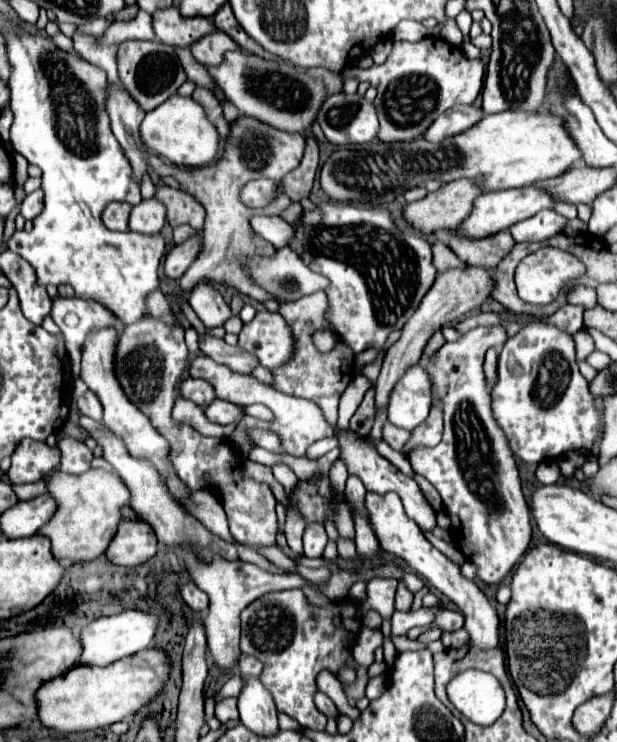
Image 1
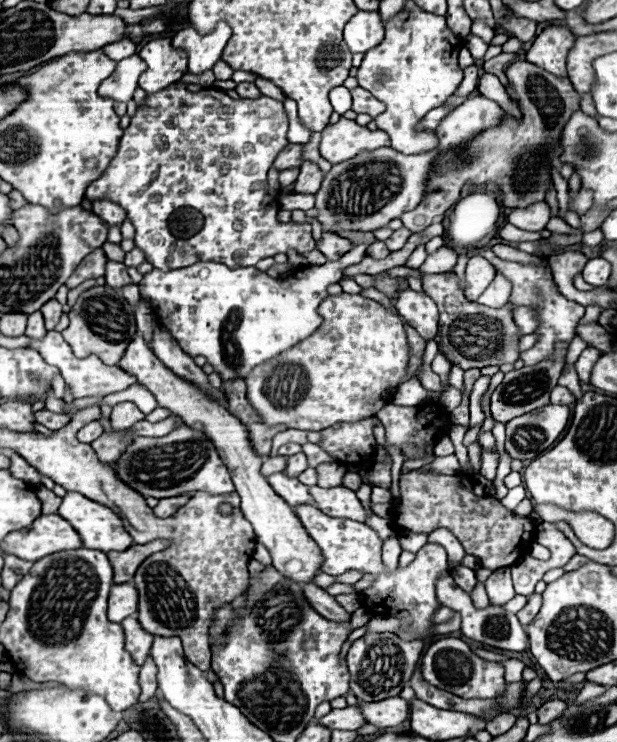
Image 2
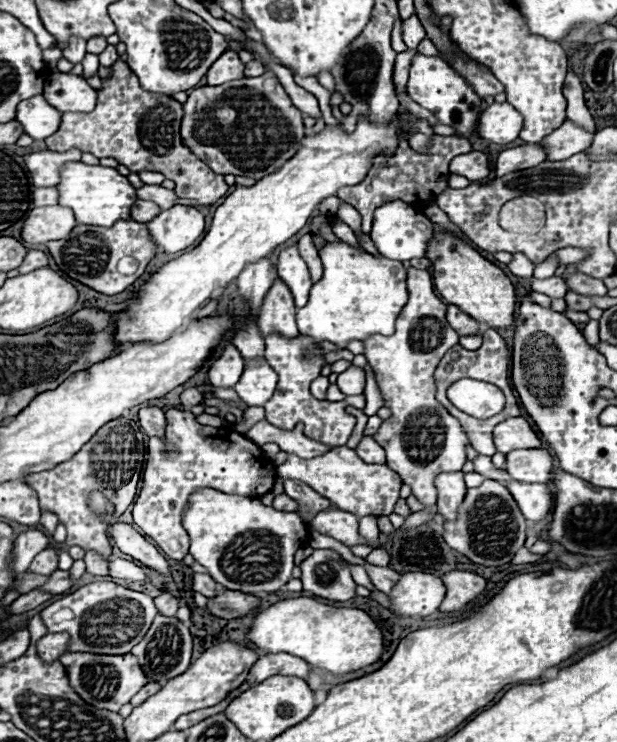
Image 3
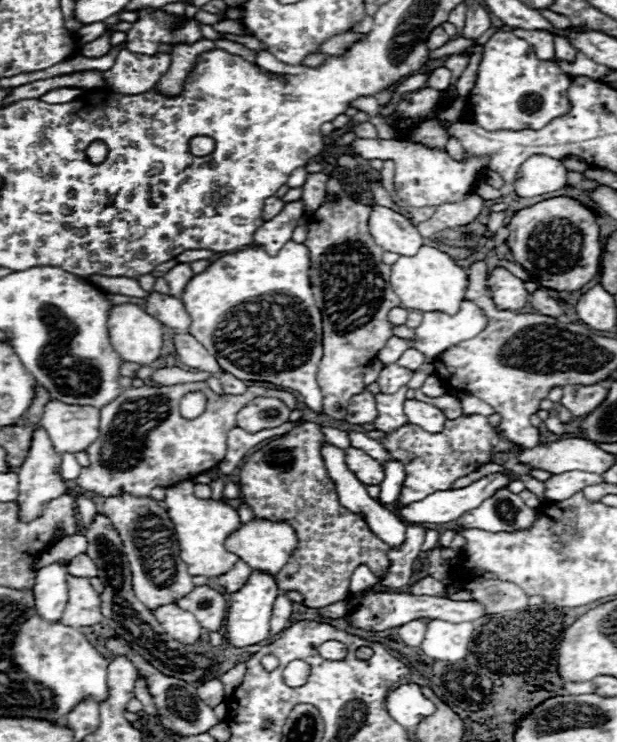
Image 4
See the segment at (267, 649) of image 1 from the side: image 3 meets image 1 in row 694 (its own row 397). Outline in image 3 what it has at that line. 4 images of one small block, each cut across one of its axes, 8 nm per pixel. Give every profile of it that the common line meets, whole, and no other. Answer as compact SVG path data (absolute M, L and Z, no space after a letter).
M270 336L266 338L266 362L274 368L278 374L278 386L274 396L264 404L266 408L266 420L274 424L280 430L294 430L298 424L302 426L304 436L326 444L328 448L334 446L344 446L346 440L350 438L354 426L356 426L356 416L348 412L348 408L364 408L364 398L350 398L342 402L322 402L316 400L310 394L310 384L316 380L322 372L322 366L326 366L326 352L320 348L318 340L312 336L296 336L296 338L286 338L286 336Z

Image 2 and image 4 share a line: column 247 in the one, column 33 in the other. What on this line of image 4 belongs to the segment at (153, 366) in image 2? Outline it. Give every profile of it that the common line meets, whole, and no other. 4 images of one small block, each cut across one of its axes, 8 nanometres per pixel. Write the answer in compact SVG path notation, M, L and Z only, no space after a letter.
M36 426L32 432L32 442L30 442L30 450L28 456L24 460L24 464L16 470L18 472L18 480L20 480L20 496L18 496L18 504L20 504L20 518L22 520L34 520L42 514L42 504L48 500L54 500L58 496L62 496L66 492L66 482L60 478L58 470L62 464L62 456L54 450L50 436L46 434L46 430L42 426Z

